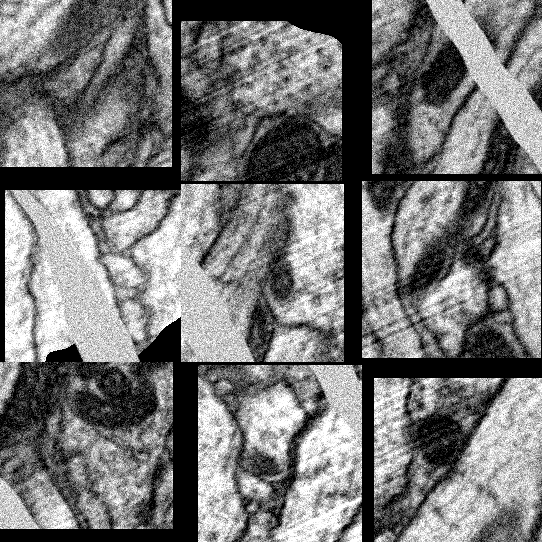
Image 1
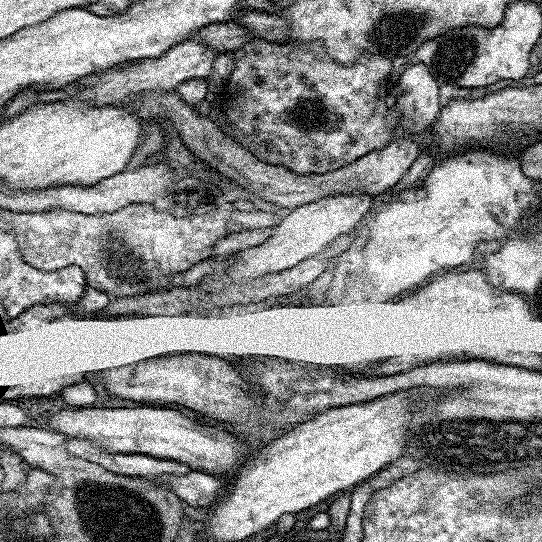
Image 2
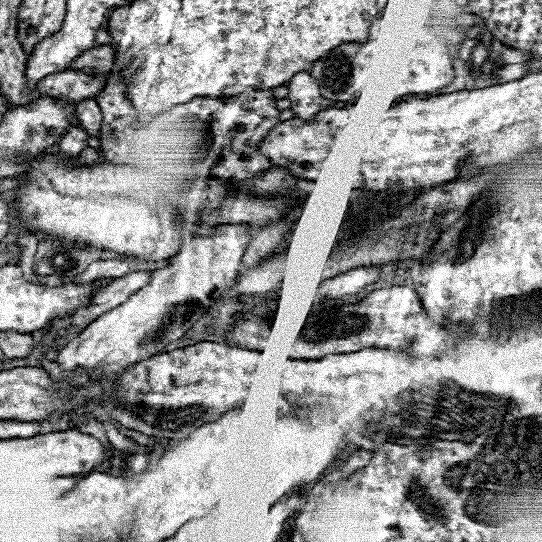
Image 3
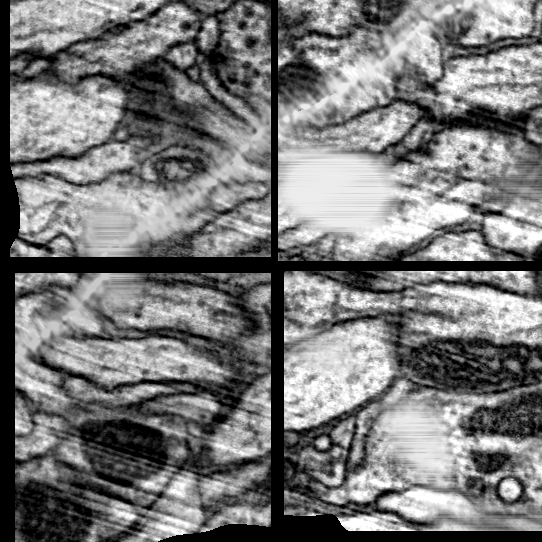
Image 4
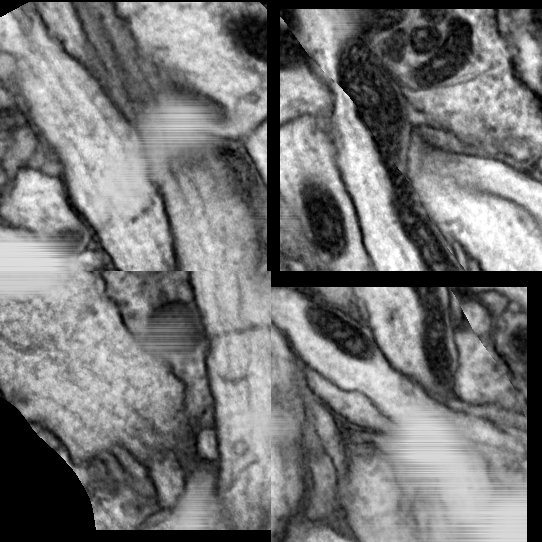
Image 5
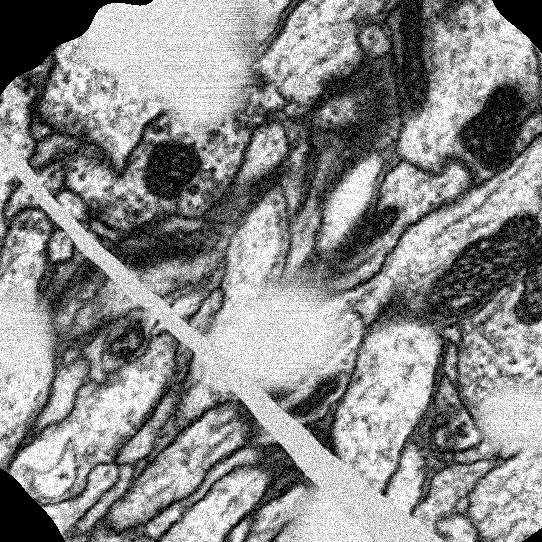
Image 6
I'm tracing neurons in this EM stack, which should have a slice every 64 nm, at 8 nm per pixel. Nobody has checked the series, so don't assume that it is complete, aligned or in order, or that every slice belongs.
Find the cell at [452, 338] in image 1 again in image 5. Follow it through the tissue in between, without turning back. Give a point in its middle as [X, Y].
[482, 376]

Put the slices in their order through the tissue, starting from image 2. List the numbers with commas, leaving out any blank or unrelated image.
2, 4, 6, 3, 5, 1

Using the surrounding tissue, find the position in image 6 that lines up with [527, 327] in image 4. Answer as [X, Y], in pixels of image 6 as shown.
[499, 202]

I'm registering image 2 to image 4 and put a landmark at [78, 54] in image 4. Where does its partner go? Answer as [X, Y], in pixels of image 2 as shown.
[88, 87]

